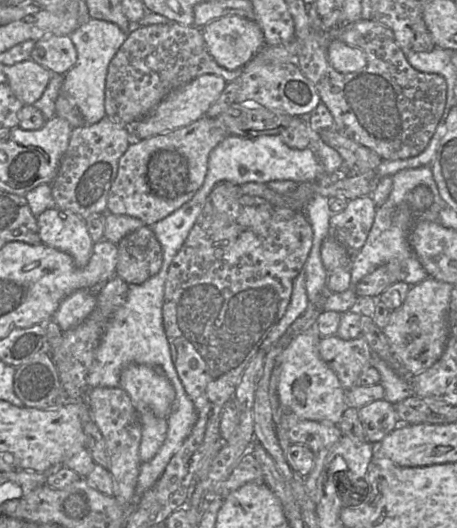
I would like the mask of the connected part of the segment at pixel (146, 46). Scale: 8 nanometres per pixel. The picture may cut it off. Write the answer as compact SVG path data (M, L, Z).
M176 22L133 26L108 65L104 95L105 114L115 122L131 126L151 112L171 91L203 74L220 76L229 83L240 77L242 68L227 70L219 66L207 50L201 28Z

